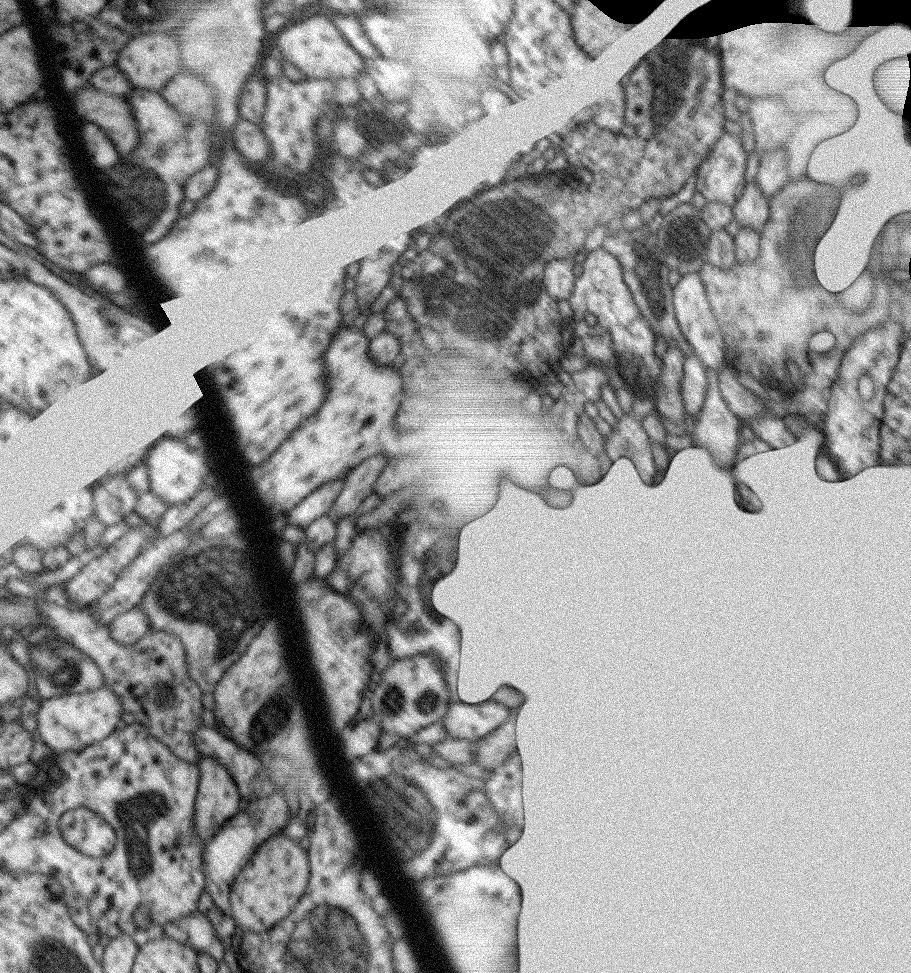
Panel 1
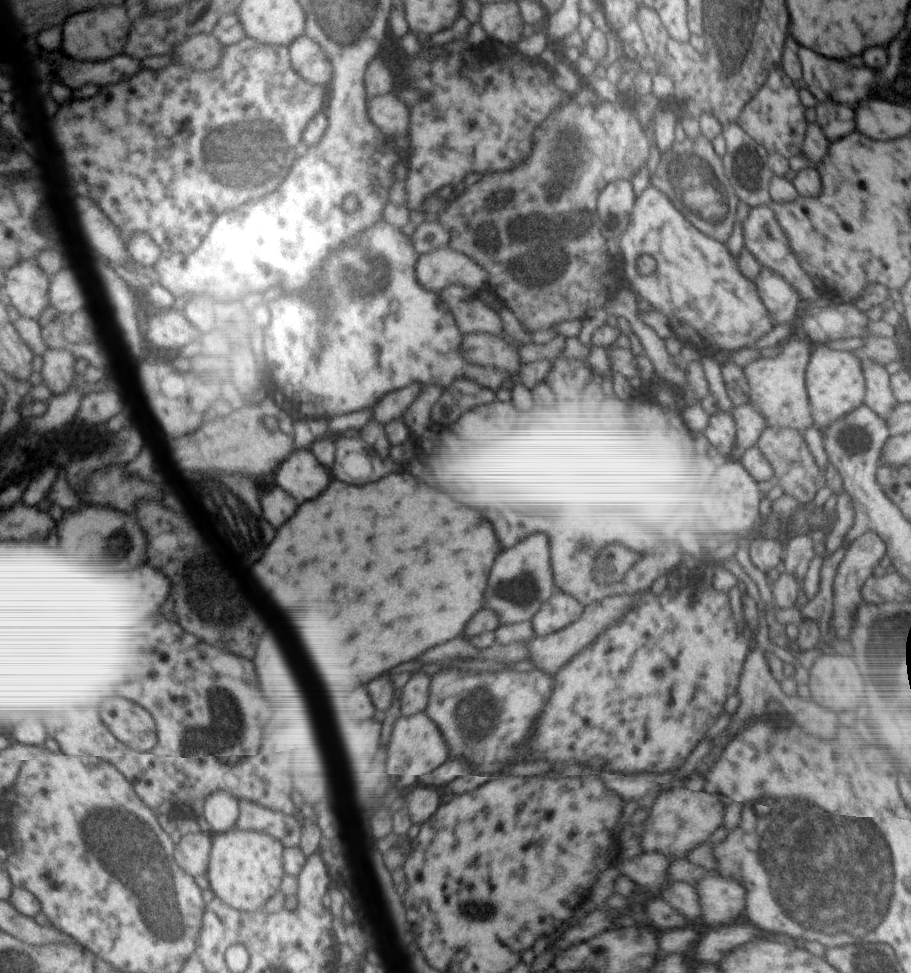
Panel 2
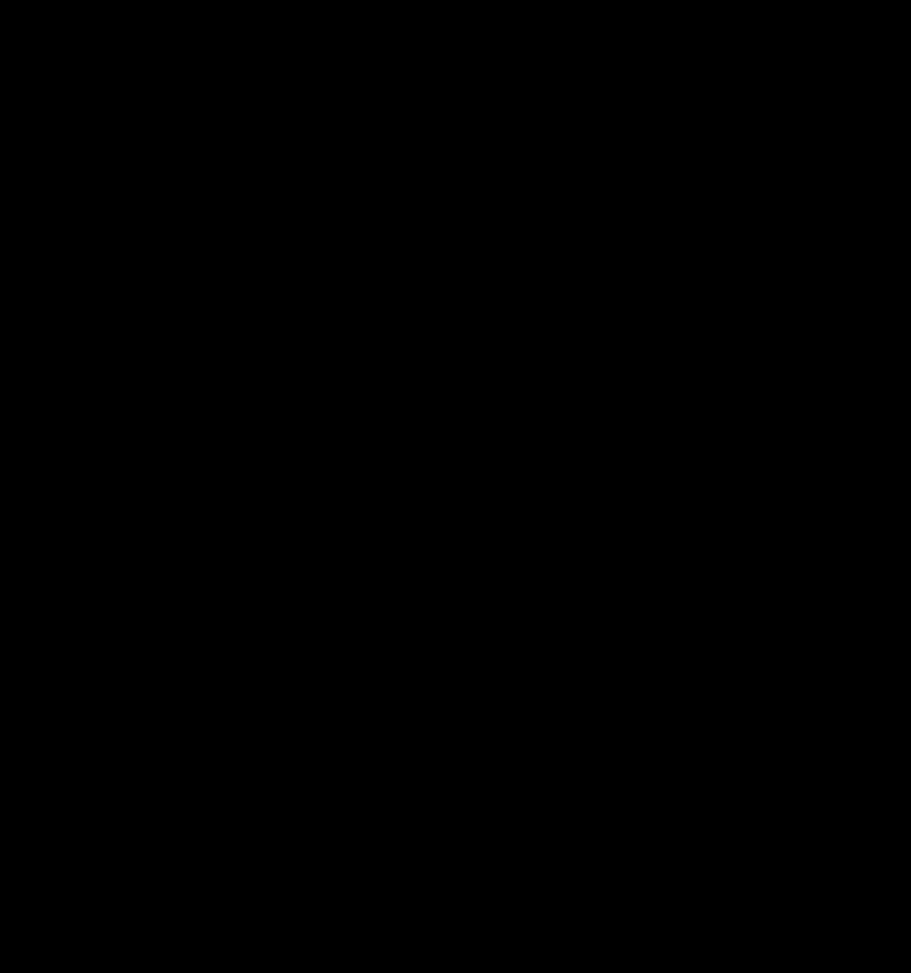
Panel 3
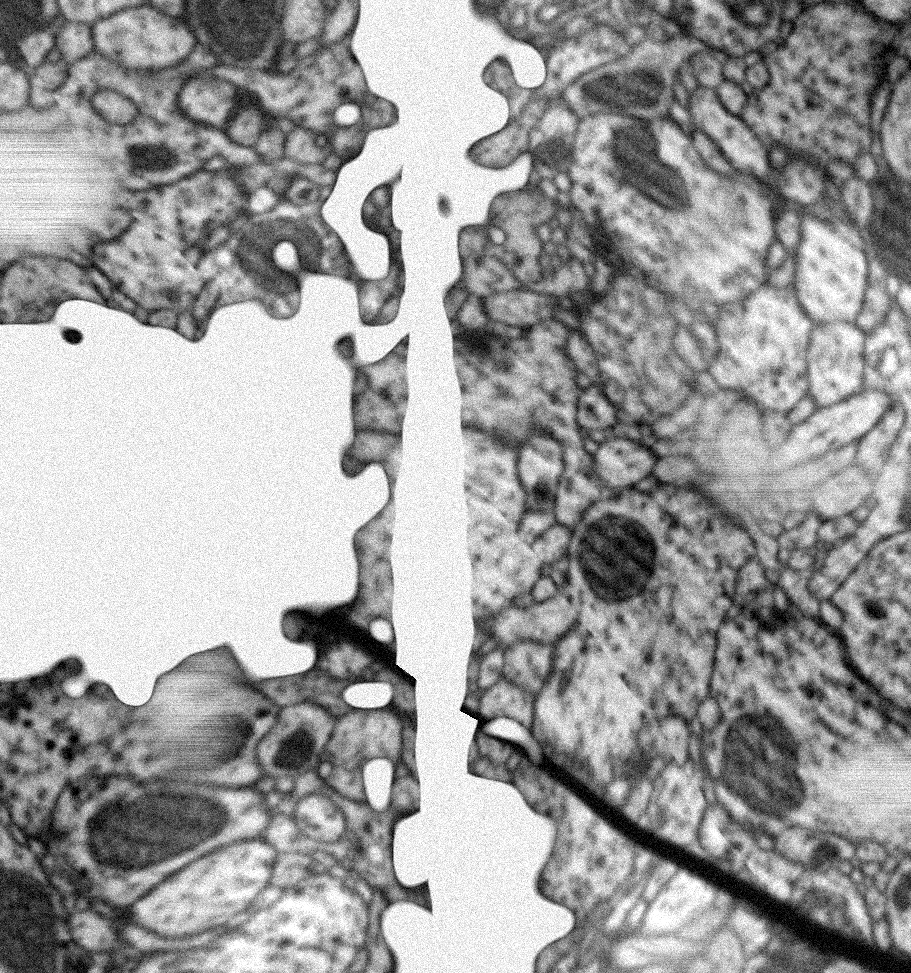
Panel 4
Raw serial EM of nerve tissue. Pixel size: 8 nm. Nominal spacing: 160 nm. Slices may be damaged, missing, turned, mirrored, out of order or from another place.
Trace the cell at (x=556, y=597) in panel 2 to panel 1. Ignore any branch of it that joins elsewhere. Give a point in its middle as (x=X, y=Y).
(x=469, y=721)

